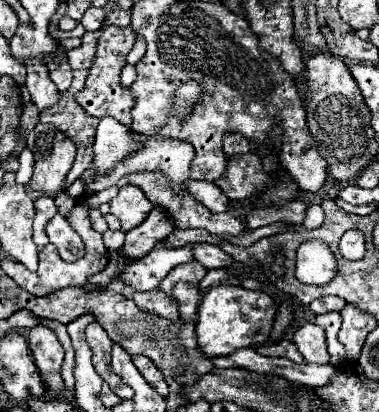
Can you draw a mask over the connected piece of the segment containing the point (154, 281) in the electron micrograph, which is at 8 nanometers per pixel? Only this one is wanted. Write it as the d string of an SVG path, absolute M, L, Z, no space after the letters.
M162 241L154 245L154 249L138 259L126 263L124 273L120 275L122 281L132 285L136 291L150 291L160 285L160 281L182 263L194 261L192 257L192 245L184 245L180 249L170 249Z

